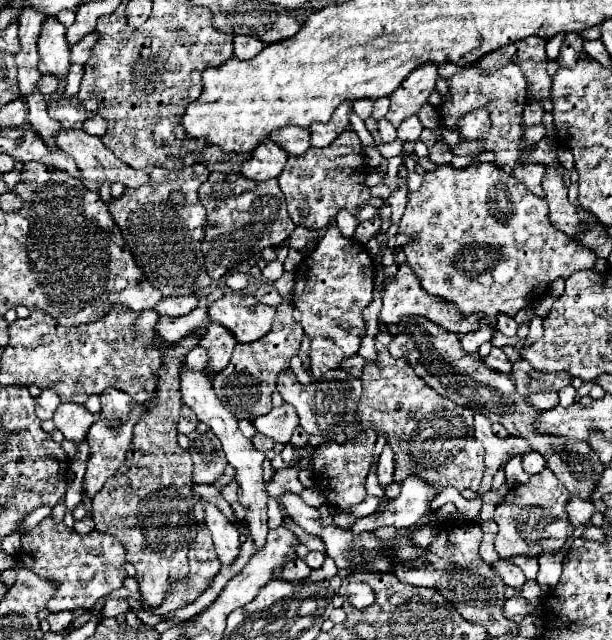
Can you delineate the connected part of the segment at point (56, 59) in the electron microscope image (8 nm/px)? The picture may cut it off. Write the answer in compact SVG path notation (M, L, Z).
M55 16L45 18L41 36L37 40L39 70L43 74L53 74L57 78L63 78L69 72L69 66L71 66L69 52L71 50L69 50L65 32L67 32L65 26Z

